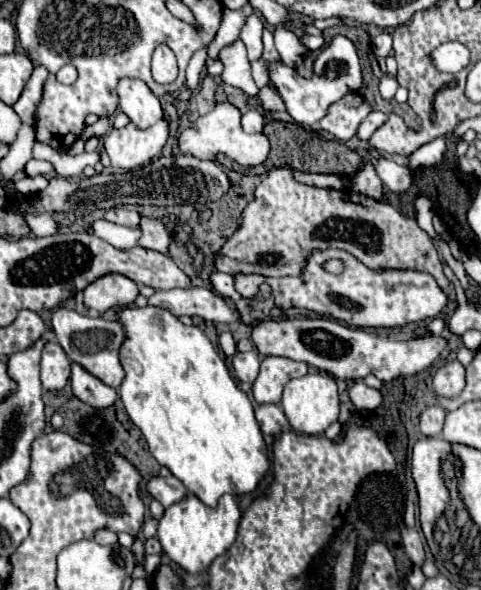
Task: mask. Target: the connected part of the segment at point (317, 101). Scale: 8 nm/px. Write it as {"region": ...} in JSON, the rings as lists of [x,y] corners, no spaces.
{"region":[[[264,29],[264,59],[272,63],[270,83],[280,93],[292,119],[298,121],[300,125],[316,127],[318,121],[324,117],[324,111],[328,111],[328,107],[336,103],[336,99],[342,99],[344,95],[348,95],[348,91],[356,91],[356,93],[362,91],[362,67],[358,61],[358,53],[354,43],[344,35],[332,37],[332,41],[320,51],[320,55],[314,61],[312,77],[309,79],[298,77],[298,73],[292,67],[284,65],[278,59],[276,49],[272,47],[272,33],[268,29]]]}

